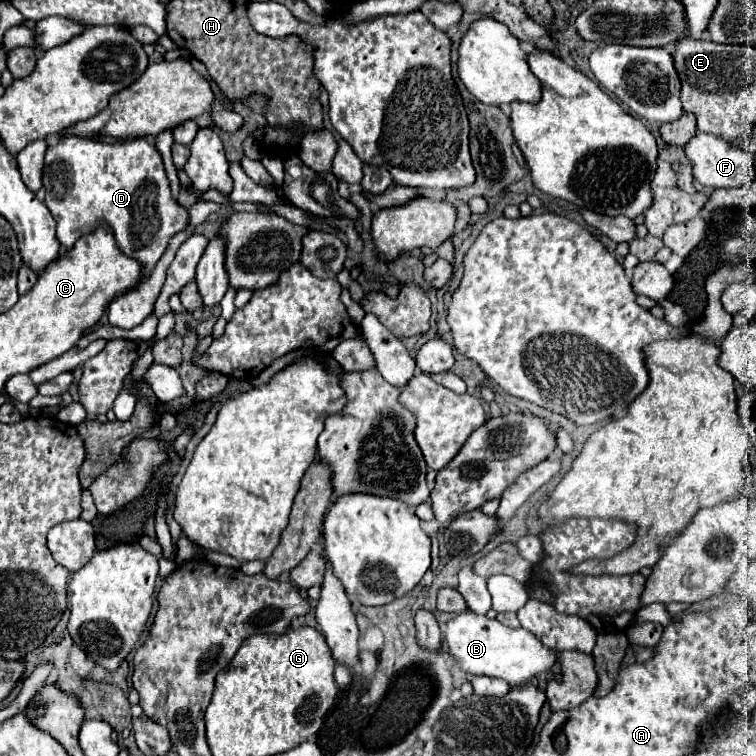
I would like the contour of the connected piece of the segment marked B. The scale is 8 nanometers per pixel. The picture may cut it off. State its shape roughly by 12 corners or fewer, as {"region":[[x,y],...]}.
{"region":[[462,612],[444,644],[468,674],[530,684],[558,652],[524,628]]}

